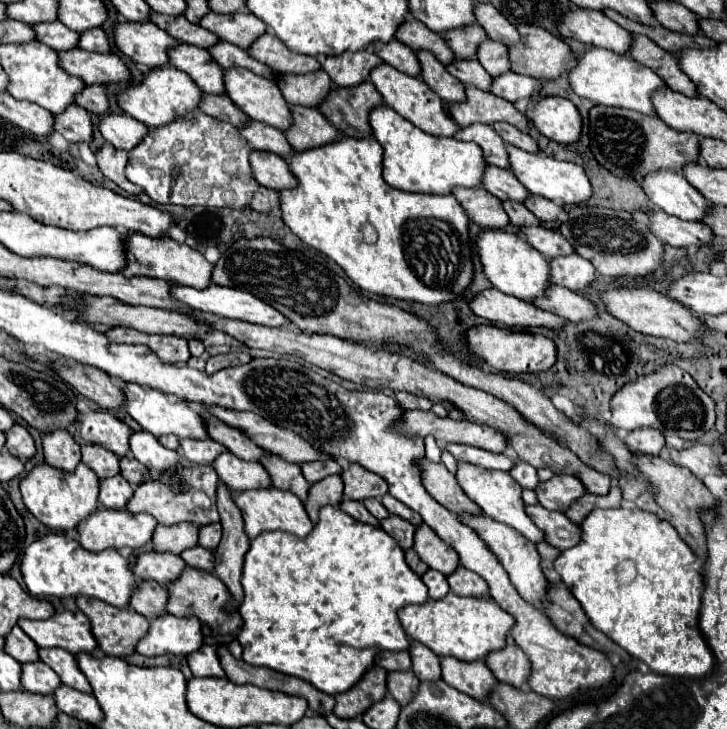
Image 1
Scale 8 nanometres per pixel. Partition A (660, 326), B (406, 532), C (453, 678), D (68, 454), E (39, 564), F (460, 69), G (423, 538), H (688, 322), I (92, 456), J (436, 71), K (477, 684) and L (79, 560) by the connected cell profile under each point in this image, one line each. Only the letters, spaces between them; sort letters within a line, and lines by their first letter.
A H
B
C K
D
E L
F
G
I
J

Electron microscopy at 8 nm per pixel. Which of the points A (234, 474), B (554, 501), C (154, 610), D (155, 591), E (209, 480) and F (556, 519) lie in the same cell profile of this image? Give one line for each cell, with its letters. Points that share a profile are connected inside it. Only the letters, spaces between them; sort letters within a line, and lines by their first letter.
A
B
C D
E
F

